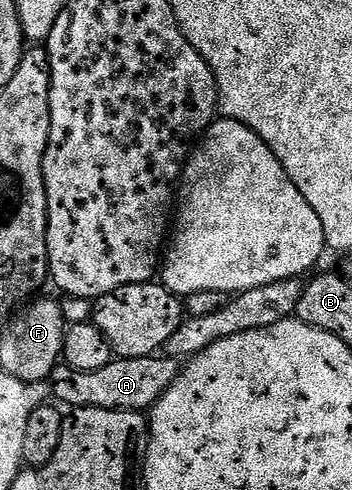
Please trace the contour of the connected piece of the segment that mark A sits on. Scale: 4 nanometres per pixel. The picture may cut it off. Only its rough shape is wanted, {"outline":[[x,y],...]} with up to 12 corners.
{"outline":[[162,354],[81,372],[62,362],[48,388],[59,405],[145,413],[173,386]]}

